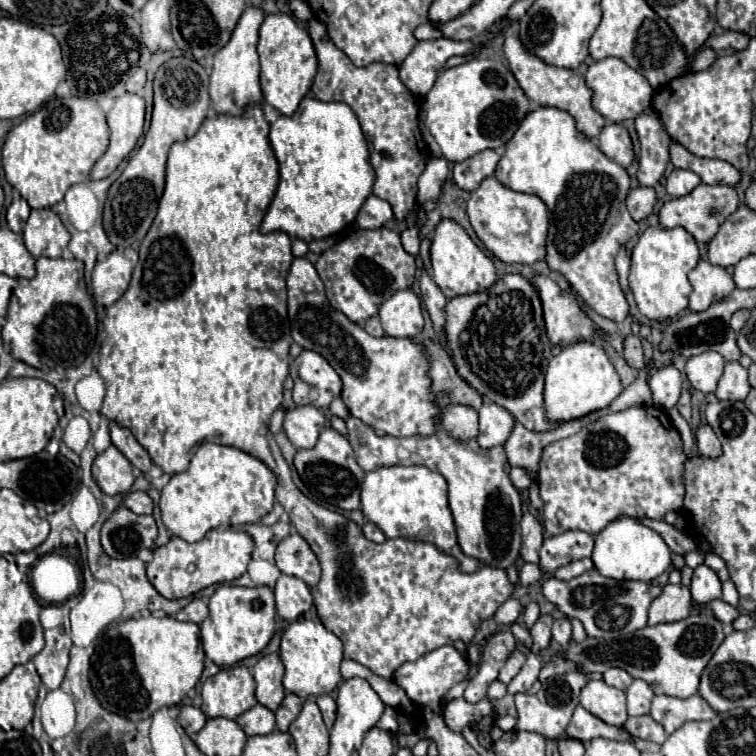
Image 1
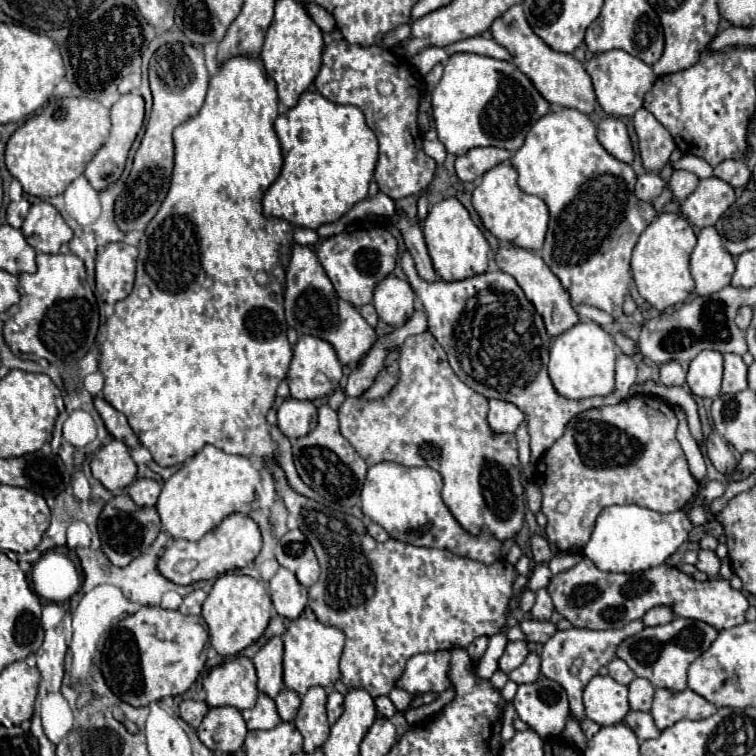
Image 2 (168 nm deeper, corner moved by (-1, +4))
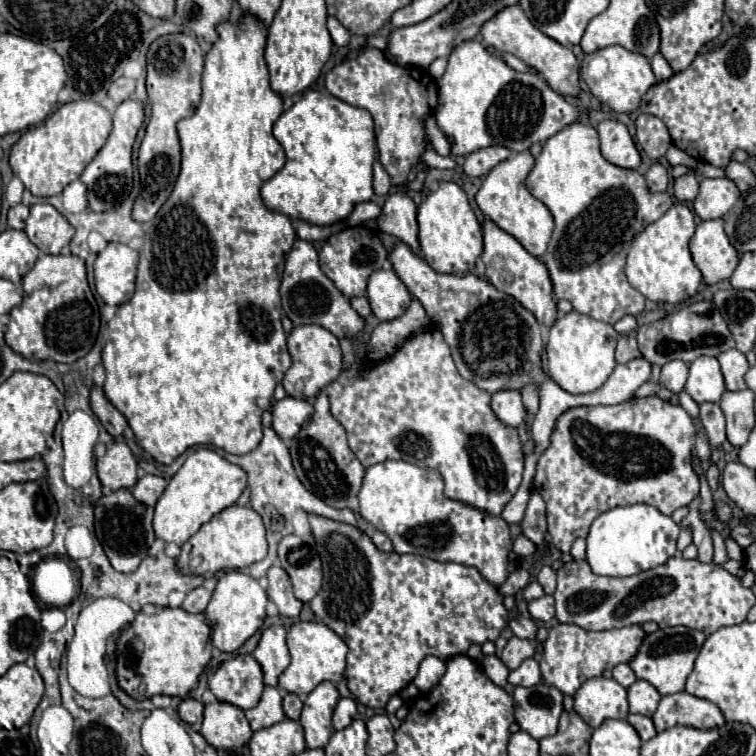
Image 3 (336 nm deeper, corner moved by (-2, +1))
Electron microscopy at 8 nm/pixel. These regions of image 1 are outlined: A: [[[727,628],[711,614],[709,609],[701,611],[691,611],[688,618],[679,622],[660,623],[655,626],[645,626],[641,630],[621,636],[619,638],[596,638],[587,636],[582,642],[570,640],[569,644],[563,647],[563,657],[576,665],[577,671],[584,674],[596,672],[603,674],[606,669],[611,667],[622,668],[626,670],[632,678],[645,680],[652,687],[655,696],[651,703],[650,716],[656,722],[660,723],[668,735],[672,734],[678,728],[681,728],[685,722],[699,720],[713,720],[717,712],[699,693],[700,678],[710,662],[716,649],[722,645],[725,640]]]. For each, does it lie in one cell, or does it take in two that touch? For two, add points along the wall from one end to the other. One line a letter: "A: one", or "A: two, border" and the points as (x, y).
A: two, border (698, 693), (687, 697), (675, 697), (664, 694), (655, 695)

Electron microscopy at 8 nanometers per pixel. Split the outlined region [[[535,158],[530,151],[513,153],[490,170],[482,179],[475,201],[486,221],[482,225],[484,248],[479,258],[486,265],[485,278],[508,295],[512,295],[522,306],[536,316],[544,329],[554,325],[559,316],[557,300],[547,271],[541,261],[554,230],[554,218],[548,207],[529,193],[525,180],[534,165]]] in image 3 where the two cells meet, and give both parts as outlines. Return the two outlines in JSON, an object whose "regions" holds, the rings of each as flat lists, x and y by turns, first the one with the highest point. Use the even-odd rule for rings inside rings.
{"regions":[[[529,150,513,153,506,161,495,165,490,173,482,179,481,187,476,192,475,201,486,220,492,221,502,231,512,235,528,253,542,258,548,242,550,242,555,223,548,207,526,189,526,176,530,173,534,162,535,158]],[[486,220,482,225,484,248,482,255,479,258,481,265,486,265,486,272,483,271,485,278,499,289,508,295,512,295,522,306,536,316,536,320,542,324,544,329,554,325,554,322,559,316,557,300,554,298,554,289,550,280,550,274,547,271,546,264,541,261,541,258,534,257,528,253,522,244,512,235,502,231,500,227]]]}

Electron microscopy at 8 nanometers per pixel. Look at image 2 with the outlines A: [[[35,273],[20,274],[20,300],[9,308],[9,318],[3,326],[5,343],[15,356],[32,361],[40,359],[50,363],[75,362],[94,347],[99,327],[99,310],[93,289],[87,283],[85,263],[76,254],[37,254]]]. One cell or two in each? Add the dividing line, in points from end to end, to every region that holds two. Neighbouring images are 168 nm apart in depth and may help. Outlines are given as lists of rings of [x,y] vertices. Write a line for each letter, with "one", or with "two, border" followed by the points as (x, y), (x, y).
A: one

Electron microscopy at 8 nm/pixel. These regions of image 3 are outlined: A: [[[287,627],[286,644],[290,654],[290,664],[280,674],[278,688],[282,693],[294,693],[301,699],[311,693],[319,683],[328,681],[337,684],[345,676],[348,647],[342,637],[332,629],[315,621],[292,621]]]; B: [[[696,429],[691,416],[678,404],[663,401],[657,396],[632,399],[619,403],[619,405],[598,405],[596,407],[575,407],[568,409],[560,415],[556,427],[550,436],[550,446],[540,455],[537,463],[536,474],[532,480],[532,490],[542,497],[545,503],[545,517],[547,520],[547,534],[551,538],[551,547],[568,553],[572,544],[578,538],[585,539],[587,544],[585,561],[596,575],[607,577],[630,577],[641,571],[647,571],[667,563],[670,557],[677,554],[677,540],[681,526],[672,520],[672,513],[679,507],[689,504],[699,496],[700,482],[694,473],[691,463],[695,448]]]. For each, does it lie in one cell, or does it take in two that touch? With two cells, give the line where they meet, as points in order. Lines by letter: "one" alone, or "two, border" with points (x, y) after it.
A: one
B: two, border (671, 516), (643, 502), (614, 506), (602, 512), (591, 523), (585, 540)

